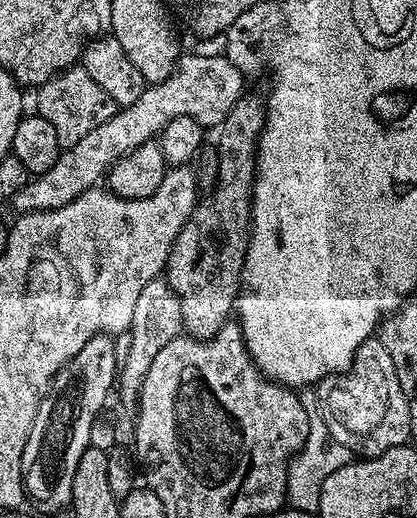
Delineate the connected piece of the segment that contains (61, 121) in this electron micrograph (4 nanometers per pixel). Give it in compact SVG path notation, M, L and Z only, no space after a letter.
M74 66L58 72L46 84L40 85L36 92L36 111L47 118L51 126L55 126L57 141L61 143L62 149L75 146L75 142L79 142L83 134L95 130L95 126L103 126L103 122L107 122L107 118L111 118L115 111L113 100L103 90L103 86L99 86L99 82L95 82L91 74L87 74L84 66Z

